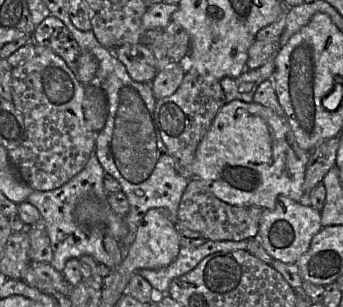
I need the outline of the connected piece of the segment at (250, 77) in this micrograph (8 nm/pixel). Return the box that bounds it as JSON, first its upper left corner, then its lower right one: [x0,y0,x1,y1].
[220,56,275,103]

